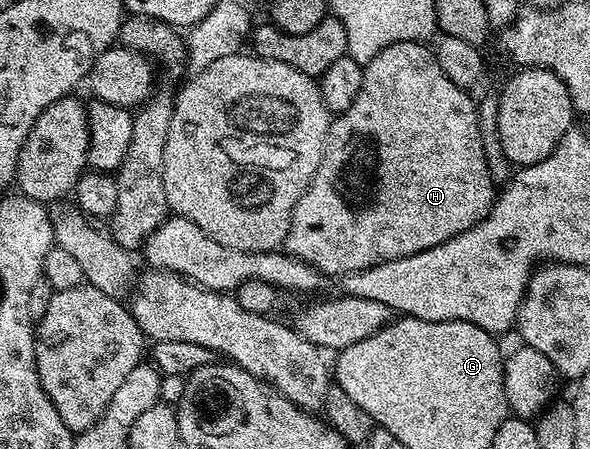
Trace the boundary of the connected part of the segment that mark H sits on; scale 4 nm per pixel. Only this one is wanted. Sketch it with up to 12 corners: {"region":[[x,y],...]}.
{"region":[[419,40],[332,117],[284,251],[340,278],[471,230],[478,101]]}

